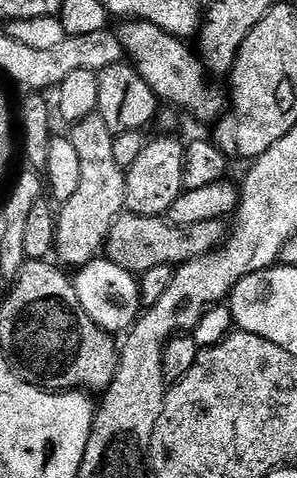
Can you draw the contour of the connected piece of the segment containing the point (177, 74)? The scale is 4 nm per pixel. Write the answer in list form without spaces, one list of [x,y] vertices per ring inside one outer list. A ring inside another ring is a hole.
[[[126,20],[119,29],[121,45],[125,48],[125,56],[135,66],[137,73],[155,91],[155,95],[165,103],[170,103],[178,110],[186,109],[193,117],[201,121],[216,122],[226,112],[227,93],[209,85],[210,74],[207,72],[200,56],[192,48],[189,49],[182,38],[171,35],[155,23]]]

